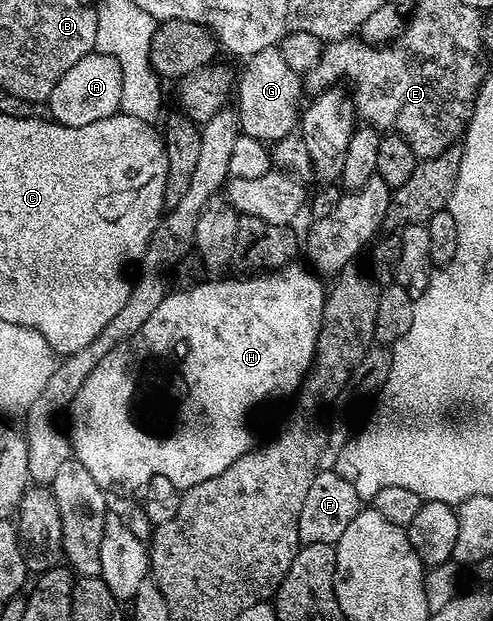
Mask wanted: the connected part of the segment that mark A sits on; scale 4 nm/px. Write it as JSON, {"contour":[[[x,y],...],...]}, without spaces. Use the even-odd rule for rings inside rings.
{"contour":[[[90,52],[66,71],[51,93],[48,104],[52,118],[59,125],[86,127],[100,119],[112,117],[119,112],[122,97],[121,68],[112,56]]]}

